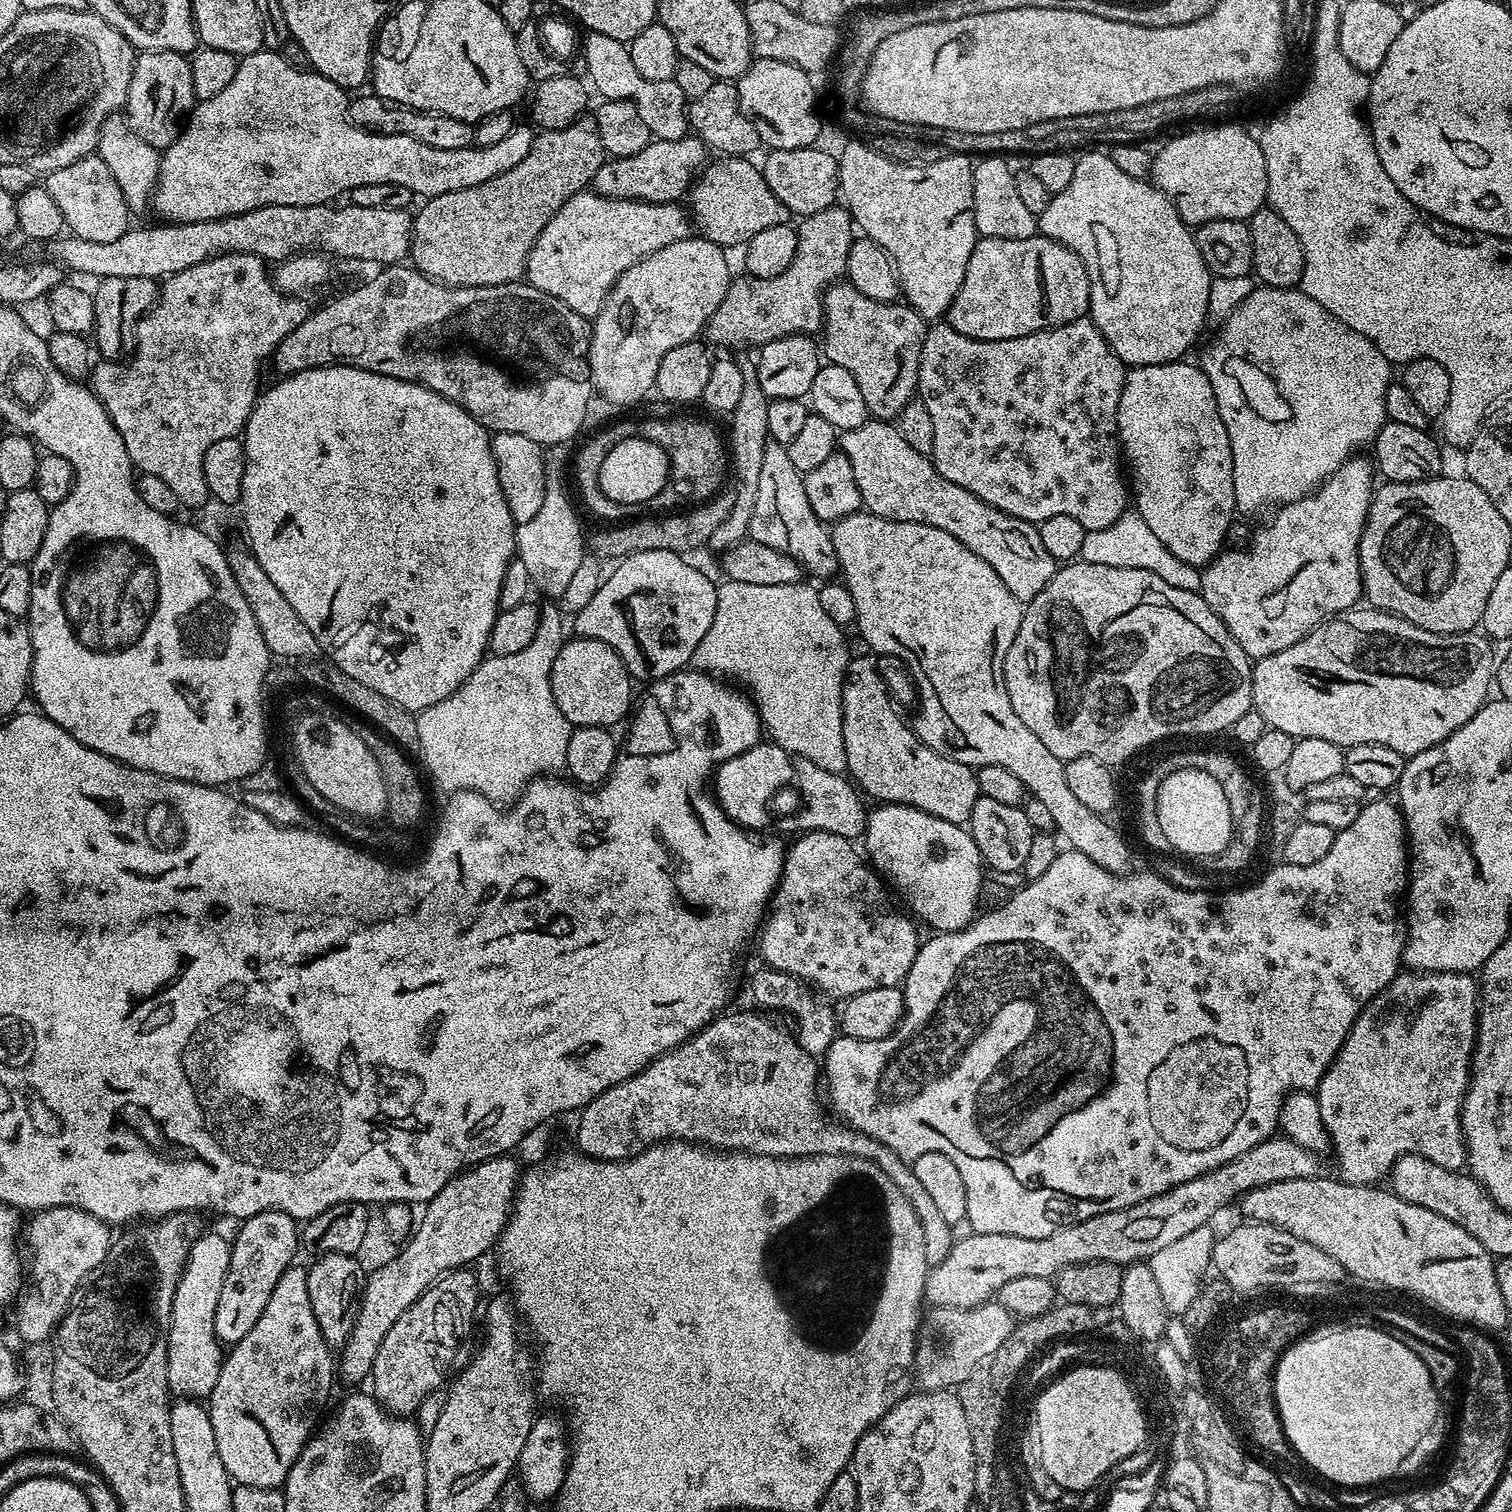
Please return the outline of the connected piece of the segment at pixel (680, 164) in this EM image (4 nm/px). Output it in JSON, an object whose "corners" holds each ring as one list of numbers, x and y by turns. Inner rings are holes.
{"corners":[[689,134,677,140,653,139,646,150,629,156,613,156,594,174,591,187,606,198,641,200,647,204,671,204,691,189,702,169,709,163,710,149,696,135]]}

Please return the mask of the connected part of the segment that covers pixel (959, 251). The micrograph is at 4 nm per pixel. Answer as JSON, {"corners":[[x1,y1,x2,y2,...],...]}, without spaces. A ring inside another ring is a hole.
{"corners":[[852,138,852,141,838,152,840,162,840,196,843,207,848,209,852,216,855,227,860,228,867,239,873,240,882,250,888,253,892,259,892,265,896,267,896,278,900,281,900,290,903,299,909,308,913,308,916,313,924,317,925,321,936,322,947,313,948,307,954,302,958,294,958,286,962,286,962,278,966,278,966,262,970,262,970,254,974,250,978,233,974,222,974,160,968,154,948,154,945,160,932,160,929,164,899,164,896,160,891,160,888,156,883,156,880,152,875,152,872,148,867,148,865,142,860,138]]}

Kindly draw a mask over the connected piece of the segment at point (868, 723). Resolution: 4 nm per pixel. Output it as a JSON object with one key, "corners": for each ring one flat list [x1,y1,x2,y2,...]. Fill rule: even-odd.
{"corners":[[875,655,848,661,848,672,844,676,842,690,842,734,846,746,846,772,849,777,865,793,885,804,905,804,918,810,926,810,926,814,934,814,934,818,946,818,946,822,967,825,970,814,974,810,974,802,980,797,980,787,976,781,976,773,972,767,962,762,954,762,942,754,938,754,930,746,926,746,916,737,911,727,904,725,902,717,896,713,894,705,888,701,884,688,876,684,880,680,880,672,876,669]]}

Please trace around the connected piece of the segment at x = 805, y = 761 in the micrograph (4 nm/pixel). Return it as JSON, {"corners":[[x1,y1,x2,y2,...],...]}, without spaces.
{"corners":[[797,756,792,764,794,787,800,791,800,800,804,803,804,809,796,816,796,824,800,830,829,832,851,841,863,837,864,825,868,822,868,812,860,801,861,793,857,785,847,775,822,770,817,764,810,762,810,758]]}

